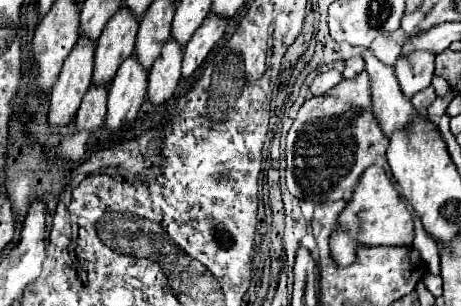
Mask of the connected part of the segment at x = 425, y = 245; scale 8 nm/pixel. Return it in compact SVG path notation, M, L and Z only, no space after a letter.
M415 217L415 241L413 241L413 247L419 249L429 273L439 275L439 249L437 249L437 243L423 229L423 225L421 225L421 221L417 217Z

